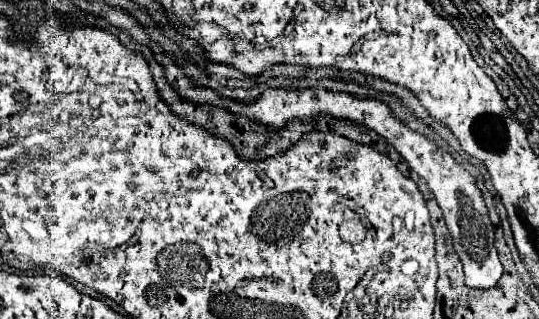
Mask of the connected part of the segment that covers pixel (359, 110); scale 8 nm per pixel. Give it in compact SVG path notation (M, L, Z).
M269 88L253 102L239 102L233 114L247 116L253 120L259 120L267 124L269 128L285 128L285 124L291 118L311 118L317 114L329 114L335 118L347 118L353 122L359 122L377 134L381 134L389 144L397 148L397 152L407 160L411 170L415 170L431 188L431 192L437 198L437 204L443 210L447 228L453 238L455 252L459 254L465 270L465 284L471 288L493 288L501 274L503 266L497 258L497 250L493 244L493 224L489 220L489 212L485 206L483 192L477 186L477 180L441 146L437 146L431 138L411 130L405 126L395 114L391 114L389 104L385 104L379 98L357 98L349 92L331 92L331 90L289 90L289 88Z

